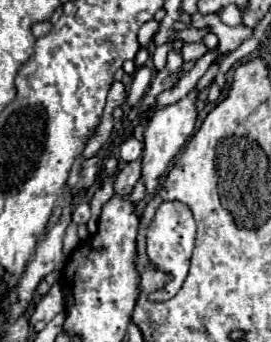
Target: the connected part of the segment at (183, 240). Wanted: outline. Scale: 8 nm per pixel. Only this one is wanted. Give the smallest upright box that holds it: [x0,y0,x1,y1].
[147,201,195,302]

